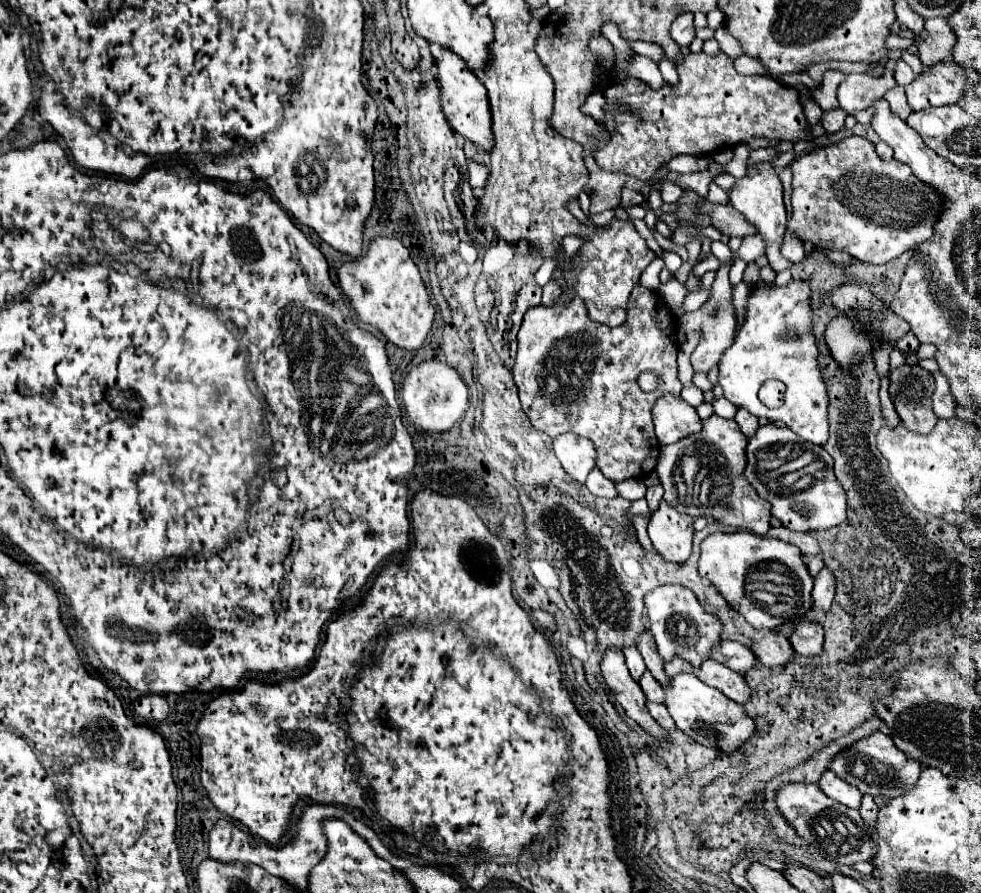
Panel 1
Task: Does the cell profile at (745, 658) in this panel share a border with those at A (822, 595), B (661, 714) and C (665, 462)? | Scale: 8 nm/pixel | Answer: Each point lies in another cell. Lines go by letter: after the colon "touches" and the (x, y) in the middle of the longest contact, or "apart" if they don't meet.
A: apart
B: apart
C: apart

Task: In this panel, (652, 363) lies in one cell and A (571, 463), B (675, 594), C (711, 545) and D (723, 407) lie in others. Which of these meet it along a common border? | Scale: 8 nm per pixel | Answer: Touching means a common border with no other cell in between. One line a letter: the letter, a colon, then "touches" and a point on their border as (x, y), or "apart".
A: touches (585, 438)
B: apart
C: apart
D: apart

